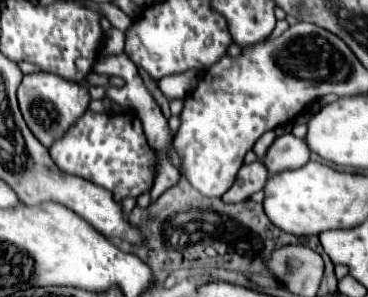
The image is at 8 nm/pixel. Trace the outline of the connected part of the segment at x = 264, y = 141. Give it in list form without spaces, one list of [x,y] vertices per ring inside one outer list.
[[[269,131],[269,133],[265,133],[265,135],[255,143],[253,151],[257,153],[257,157],[259,157],[259,159],[263,159],[263,157],[265,157],[265,153],[267,153],[267,149],[271,147],[271,143],[275,141],[275,137],[277,137],[277,135],[275,135],[275,131]]]

